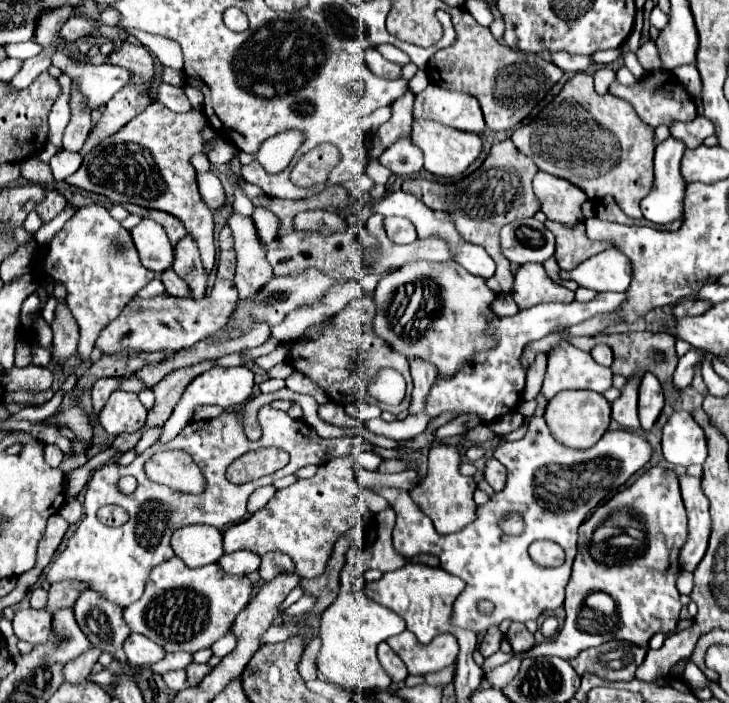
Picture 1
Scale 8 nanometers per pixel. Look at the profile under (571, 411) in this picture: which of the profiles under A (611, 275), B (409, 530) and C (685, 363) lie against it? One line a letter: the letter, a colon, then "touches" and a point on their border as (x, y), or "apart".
A: apart
B: touches (566, 445)
C: apart

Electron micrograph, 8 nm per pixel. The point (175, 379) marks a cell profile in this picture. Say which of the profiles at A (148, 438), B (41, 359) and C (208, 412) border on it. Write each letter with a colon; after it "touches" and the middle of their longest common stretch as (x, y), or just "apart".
A: touches (154, 426)
B: apart
C: apart

